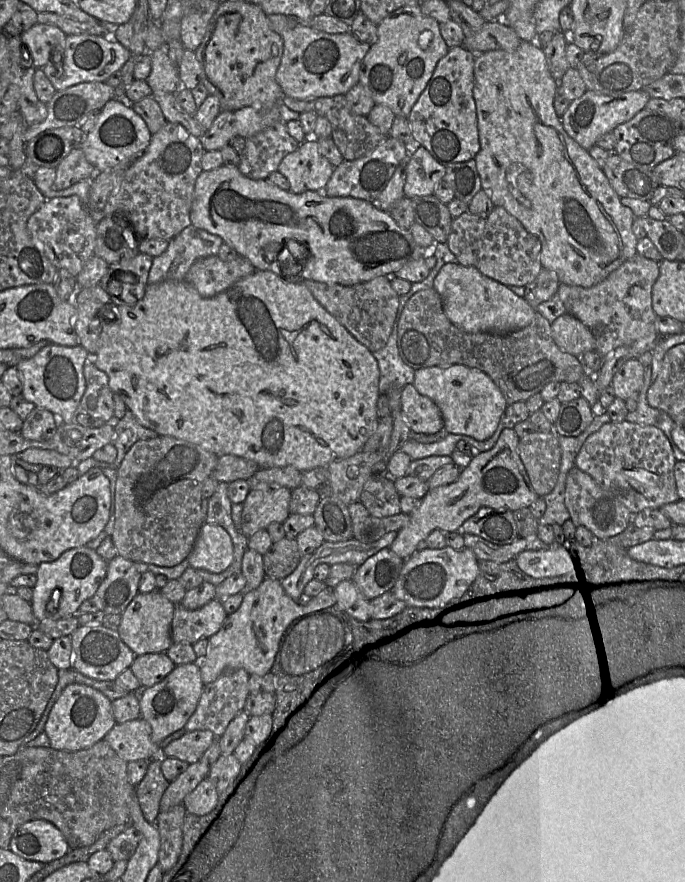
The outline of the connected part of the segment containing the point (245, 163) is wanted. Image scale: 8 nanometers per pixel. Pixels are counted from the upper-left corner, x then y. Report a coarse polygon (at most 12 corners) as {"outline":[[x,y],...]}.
{"outline":[[278,121],[247,138],[237,166],[267,179],[299,143]]}

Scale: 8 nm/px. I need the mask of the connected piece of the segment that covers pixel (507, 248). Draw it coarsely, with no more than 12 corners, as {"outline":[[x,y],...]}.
{"outline":[[504,208],[452,220],[457,263],[508,286],[543,269],[541,243]]}

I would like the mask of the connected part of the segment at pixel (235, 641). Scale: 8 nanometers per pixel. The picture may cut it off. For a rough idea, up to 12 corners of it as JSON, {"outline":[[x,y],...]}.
{"outline":[[280,580],[244,591],[208,639],[205,684],[228,669],[271,671],[298,617],[336,604],[326,588],[301,606]]}

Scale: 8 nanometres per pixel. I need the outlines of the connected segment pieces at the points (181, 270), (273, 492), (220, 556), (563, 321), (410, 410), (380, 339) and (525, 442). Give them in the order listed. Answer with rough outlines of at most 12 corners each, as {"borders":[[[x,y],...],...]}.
{"borders":[[[193,225],[153,257],[148,284],[185,280],[218,255],[219,235]],[[254,487],[240,531],[250,537],[290,515],[292,490]],[[204,523],[187,560],[223,572],[233,561],[229,534]],[[568,312],[551,323],[562,351],[583,357],[596,349],[590,329]],[[412,384],[401,389],[403,421],[415,433],[444,427],[437,405]],[[387,277],[353,286],[312,280],[313,297],[371,353],[399,306]],[[558,434],[519,438],[518,454],[532,489],[550,493],[558,479]]]}

